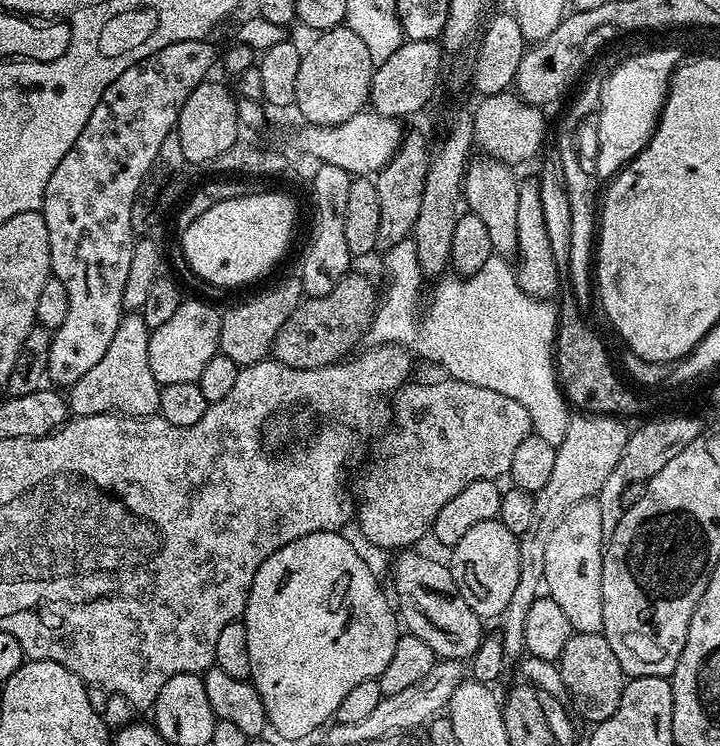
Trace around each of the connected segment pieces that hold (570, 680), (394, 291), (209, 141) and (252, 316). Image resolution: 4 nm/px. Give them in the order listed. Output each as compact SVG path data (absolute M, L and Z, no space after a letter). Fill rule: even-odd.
M573 631L572 637L562 649L558 667L567 699L572 699L577 714L582 719L589 720L589 725L602 723L606 718L610 718L610 714L614 714L614 710L618 710L626 677L614 650L610 650L610 642L606 642L603 631Z
M409 238L398 242L398 246L383 253L384 264L388 267L388 285L382 288L382 299L379 301L376 317L366 337L369 345L403 344L417 357L425 356L445 368L447 375L454 380L470 382L474 386L486 386L486 390L498 390L514 402L522 402L532 419L535 435L551 440L557 445L566 438L570 419L570 405L560 390L556 378L554 363L554 345L556 342L556 325L558 308L547 300L535 300L516 285L516 275L511 263L499 254L486 258L486 264L473 276L441 279L432 292L432 301L420 320L420 283L426 280L418 266L416 242Z
M205 80L192 91L190 98L186 98L174 129L178 142L182 142L182 154L186 154L188 163L192 166L207 166L212 159L218 157L218 154L234 147L242 136L236 109L237 97L229 85L227 88L224 84L215 84L214 80Z
M292 278L258 293L253 300L248 300L245 304L236 304L233 308L223 309L220 318L219 355L230 358L230 362L241 366L265 359L271 353L278 330L282 328L286 318L294 314L303 296L304 287L299 279Z

